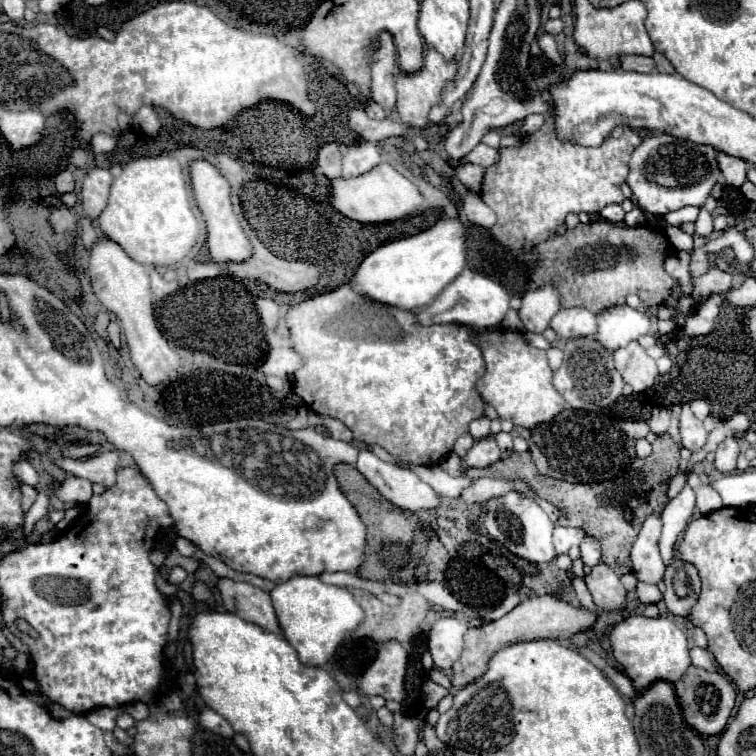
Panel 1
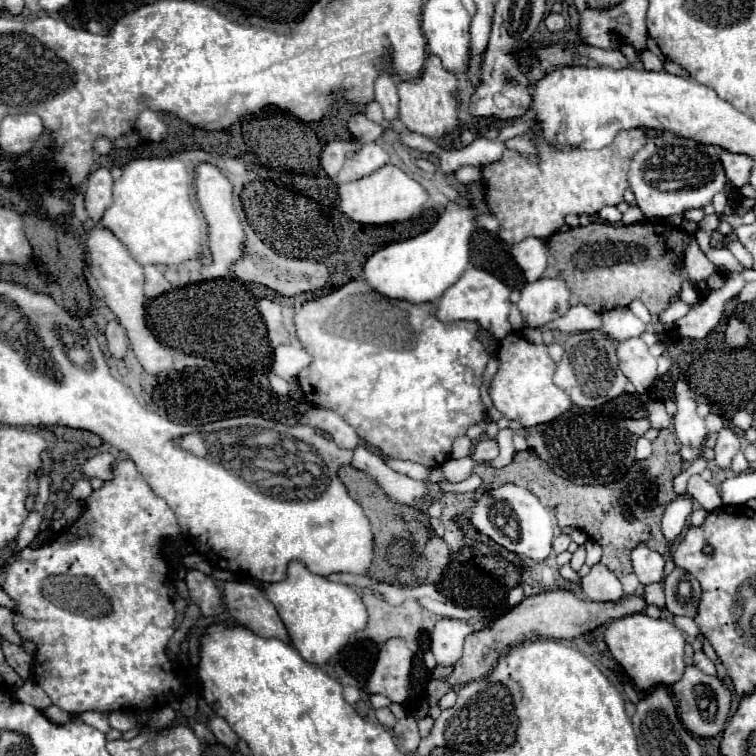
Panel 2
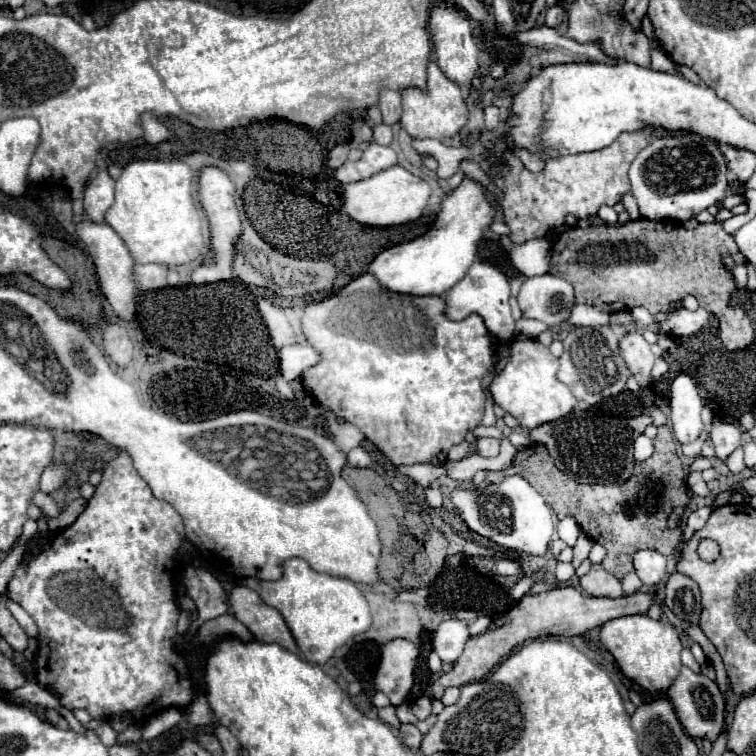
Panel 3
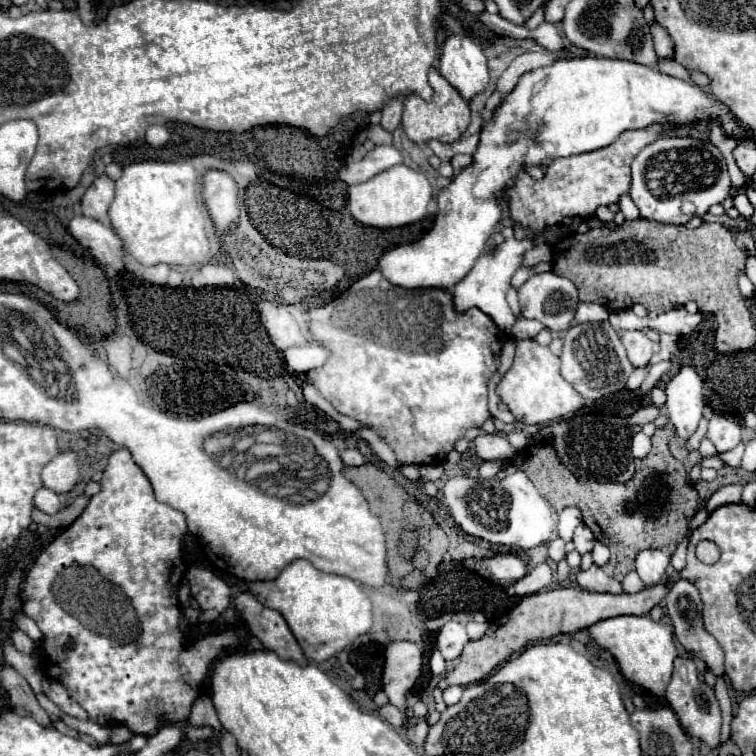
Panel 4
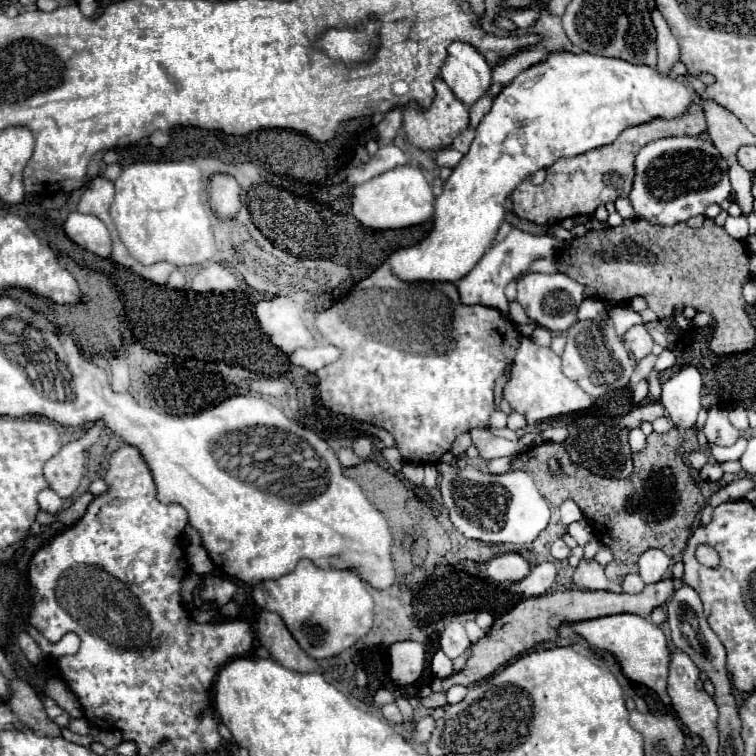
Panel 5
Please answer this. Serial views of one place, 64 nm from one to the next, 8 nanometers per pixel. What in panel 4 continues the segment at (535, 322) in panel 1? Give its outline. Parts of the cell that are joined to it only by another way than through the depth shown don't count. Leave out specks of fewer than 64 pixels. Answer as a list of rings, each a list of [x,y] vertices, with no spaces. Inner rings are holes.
[[[544,272],[536,274],[534,278],[528,278],[520,288],[518,288],[518,300],[520,300],[520,310],[524,318],[534,318],[540,320],[546,328],[560,332],[572,326],[576,306],[578,306],[578,290],[572,280],[558,276],[554,272]]]

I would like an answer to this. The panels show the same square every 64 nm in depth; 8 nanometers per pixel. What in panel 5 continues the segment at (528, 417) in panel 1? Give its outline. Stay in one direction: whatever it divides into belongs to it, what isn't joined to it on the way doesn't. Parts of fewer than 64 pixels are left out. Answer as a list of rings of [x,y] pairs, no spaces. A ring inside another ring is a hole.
[[[524,338],[510,370],[510,378],[504,386],[504,398],[512,410],[520,412],[528,424],[536,424],[546,418],[586,410],[592,406],[592,398],[568,376],[562,372],[562,360],[550,348],[534,344],[530,338]]]

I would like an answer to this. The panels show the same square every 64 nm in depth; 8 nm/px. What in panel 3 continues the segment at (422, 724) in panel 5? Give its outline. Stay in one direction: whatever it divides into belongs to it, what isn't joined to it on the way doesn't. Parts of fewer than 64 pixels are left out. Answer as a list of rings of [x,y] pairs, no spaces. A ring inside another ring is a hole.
[[[402,724],[400,726],[400,738],[406,746],[418,750],[420,748],[420,742],[422,742],[422,732],[414,726],[414,724]]]

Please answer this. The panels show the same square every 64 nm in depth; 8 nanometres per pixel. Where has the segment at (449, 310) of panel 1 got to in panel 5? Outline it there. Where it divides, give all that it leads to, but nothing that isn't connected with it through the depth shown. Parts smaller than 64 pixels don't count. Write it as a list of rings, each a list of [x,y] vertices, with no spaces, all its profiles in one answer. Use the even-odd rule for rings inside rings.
[[[512,228],[512,232],[506,236],[506,240],[496,242],[484,256],[482,260],[464,276],[458,280],[458,292],[460,292],[460,300],[464,300],[464,304],[488,304],[490,308],[500,308],[500,312],[504,312],[504,316],[508,316],[508,302],[504,296],[504,288],[506,284],[520,276],[522,270],[526,270],[532,262],[540,260],[540,258],[548,258],[554,256],[558,252],[560,244],[556,238],[548,236],[548,234],[528,234],[522,232],[518,228]]]

